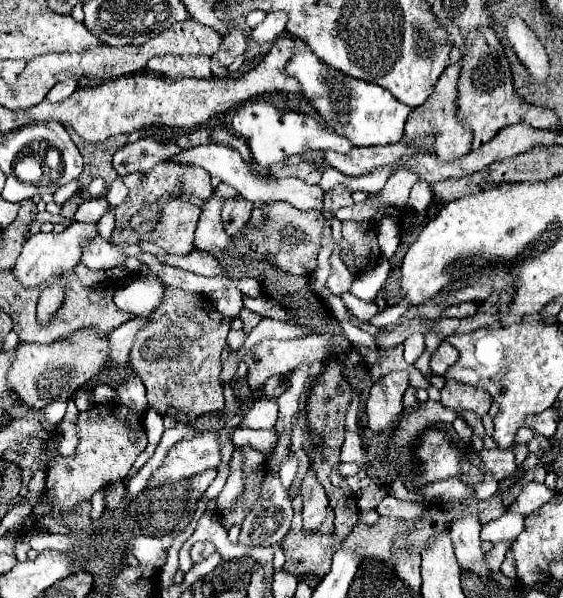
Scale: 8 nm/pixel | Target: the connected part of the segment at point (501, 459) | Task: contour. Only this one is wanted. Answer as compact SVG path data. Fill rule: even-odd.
M481 449L479 451L481 461L485 463L485 467L493 473L495 479L505 479L507 475L511 475L515 471L515 455L513 449L501 451L501 449Z

